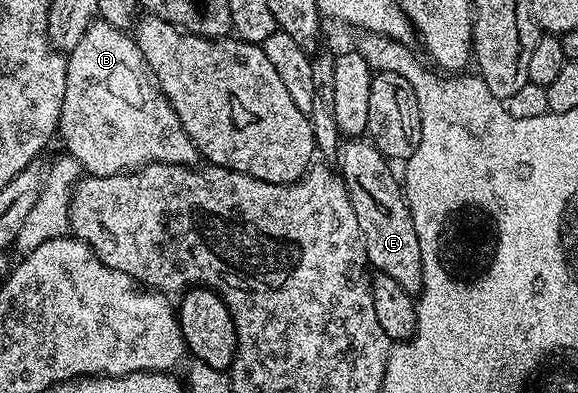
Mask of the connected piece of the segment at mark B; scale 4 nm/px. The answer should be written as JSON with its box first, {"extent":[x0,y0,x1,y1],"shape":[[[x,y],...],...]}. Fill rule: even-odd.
{"extent":[59,18,198,176],"shape":[[[99,18],[82,34],[78,46],[67,53],[66,98],[62,102],[59,139],[64,139],[67,155],[74,157],[90,176],[113,176],[119,172],[134,172],[147,164],[195,165],[198,153],[194,142],[181,126],[178,114],[164,96],[156,75],[150,70],[142,50],[125,29],[110,26]]]}

